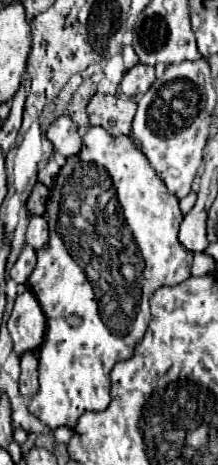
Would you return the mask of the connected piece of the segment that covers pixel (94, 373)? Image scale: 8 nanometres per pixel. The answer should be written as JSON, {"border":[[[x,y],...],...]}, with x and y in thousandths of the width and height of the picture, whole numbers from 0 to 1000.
{"border":[[[408,273],[408,282],[381,290],[381,316],[353,333],[307,338],[298,355],[280,359],[252,398],[225,415],[216,428],[216,471],[225,471],[225,518],[216,527],[197,527],[170,540],[170,574],[151,578],[142,596],[133,596],[133,613],[142,626],[170,634],[170,647],[216,682],[216,712],[206,712],[206,729],[170,755],[170,772],[179,772],[179,841],[170,849],[142,858],[133,867],[133,884],[151,892],[170,892],[206,914],[225,914],[234,923],[261,918],[317,918],[335,923],[335,914],[353,910],[353,901],[390,888],[390,884],[472,884],[500,871],[500,798],[537,776],[592,772],[610,763],[619,742],[656,729],[656,716],[674,712],[674,699],[693,690],[693,673],[683,673],[683,643],[693,634],[748,617],[748,613],[821,613],[830,604],[849,604],[876,587],[876,561],[885,548],[858,544],[858,535],[839,535],[839,527],[821,527],[812,518],[812,497],[821,497],[821,480],[839,471],[839,458],[821,454],[821,437],[812,424],[784,419],[766,411],[766,402],[748,398],[748,389],[729,385],[729,376],[711,372],[711,363],[693,359],[693,351],[674,346],[674,338],[619,316],[619,308],[601,303],[601,295],[509,295],[472,273]]]}

